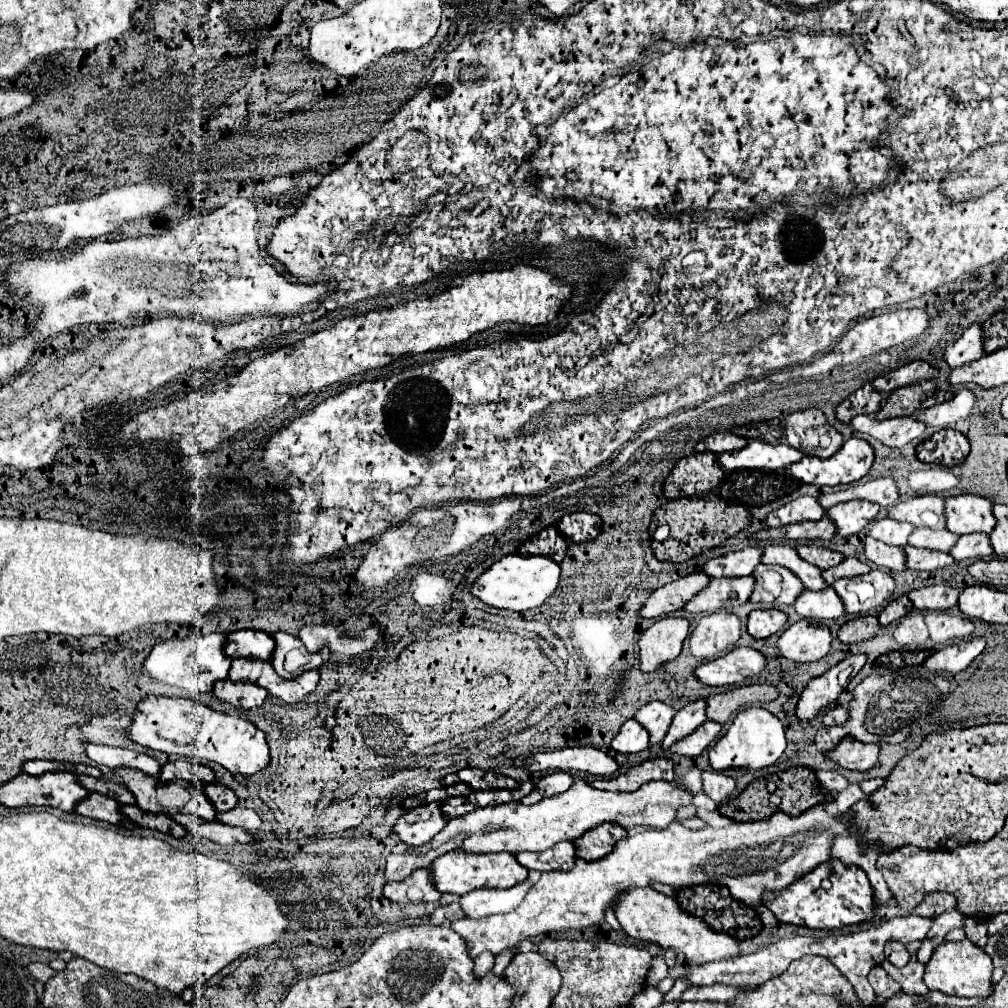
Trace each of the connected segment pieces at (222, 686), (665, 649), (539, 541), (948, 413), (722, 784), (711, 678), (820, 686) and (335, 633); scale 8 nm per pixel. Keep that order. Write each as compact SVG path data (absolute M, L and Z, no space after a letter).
M232 680L216 682L212 694L224 702L230 702L230 704L242 706L242 708L262 706L268 696L268 692L260 686L254 686L248 682L232 682Z
M662 618L654 622L638 640L640 646L640 670L654 672L664 662L674 660L688 636L686 618Z
M548 526L544 530L540 530L536 536L528 538L520 548L518 554L524 556L548 556L554 562L562 562L562 558L566 556L568 550L568 542L566 538L558 532L556 526Z
M962 388L950 400L938 404L938 406L932 406L928 410L916 412L916 414L912 414L912 418L924 422L930 428L950 428L958 420L970 416L974 404L976 404L974 392L968 388Z
M704 772L702 774L702 786L704 792L716 802L722 804L728 798L732 798L734 790L736 790L736 782L730 776L724 776L722 772Z
M734 648L732 652L706 662L694 670L694 676L706 686L734 686L764 670L764 656L754 648Z
M842 664L832 666L828 672L814 678L804 688L800 702L798 702L798 710L796 710L796 714L802 722L812 720L812 716L816 716L822 708L826 708L828 704L832 704L838 698L838 694L842 692L842 686L838 684L840 668L842 668Z
M324 622L324 624L304 624L298 632L298 638L306 644L310 652L318 652L322 644L328 644L332 652L356 656L366 650L370 650L378 640L378 626L372 624L370 628L362 630L358 638L346 636L336 622Z

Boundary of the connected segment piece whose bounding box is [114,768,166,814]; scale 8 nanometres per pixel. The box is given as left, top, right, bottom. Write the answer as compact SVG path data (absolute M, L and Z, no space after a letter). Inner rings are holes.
M116 768L114 774L120 778L124 788L128 788L134 794L136 804L144 812L152 812L152 814L166 812L156 800L156 782L152 776L140 772L140 770L134 770L134 768L130 768L130 770L128 768Z

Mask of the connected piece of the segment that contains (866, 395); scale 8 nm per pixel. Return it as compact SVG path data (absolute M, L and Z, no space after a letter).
M868 382L858 392L850 394L842 404L838 404L836 418L840 422L850 422L850 418L856 414L874 414L878 410L878 406L880 406L880 396L876 394L872 384Z

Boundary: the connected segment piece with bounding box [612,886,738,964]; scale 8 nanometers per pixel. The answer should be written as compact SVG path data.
M632 886L616 894L616 900L612 902L612 910L618 918L620 928L630 938L656 942L662 948L672 948L674 952L682 952L692 964L706 964L714 960L734 958L738 954L738 944L732 936L724 932L712 932L712 928L708 928L700 918L680 910L680 906L676 904L672 896L656 892L650 886L644 886L644 888Z

